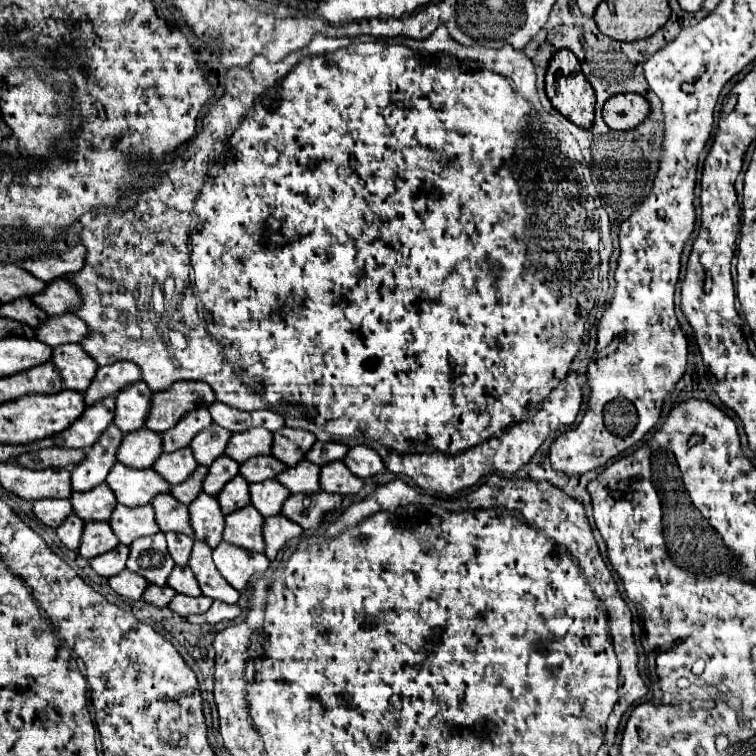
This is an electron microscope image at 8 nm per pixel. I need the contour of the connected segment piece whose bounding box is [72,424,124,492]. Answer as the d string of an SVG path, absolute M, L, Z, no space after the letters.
M110 424L100 440L88 448L86 458L72 472L72 488L76 492L88 492L106 480L108 472L116 464L116 452L122 444L122 438L124 434L120 428Z

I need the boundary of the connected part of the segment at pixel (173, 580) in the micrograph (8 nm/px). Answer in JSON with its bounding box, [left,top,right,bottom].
[168,566,202,596]

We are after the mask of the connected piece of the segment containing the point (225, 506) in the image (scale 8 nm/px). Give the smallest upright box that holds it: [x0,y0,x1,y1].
[218,476,250,514]

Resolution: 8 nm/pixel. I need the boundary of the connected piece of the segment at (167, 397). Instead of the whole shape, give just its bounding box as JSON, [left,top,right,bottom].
[146,382,216,432]

